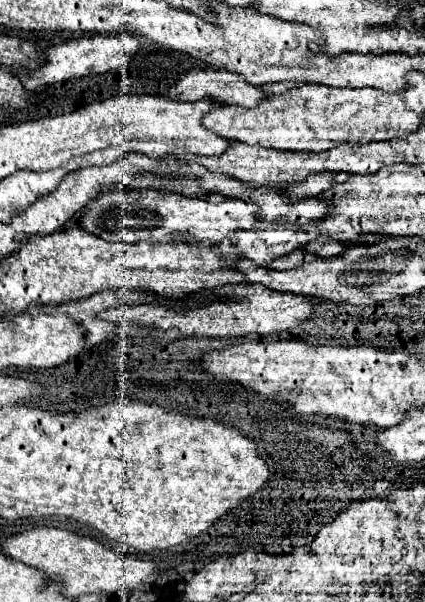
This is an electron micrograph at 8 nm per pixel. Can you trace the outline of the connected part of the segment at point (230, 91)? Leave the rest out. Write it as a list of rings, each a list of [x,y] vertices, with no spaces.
[[[195,68],[185,72],[177,84],[173,84],[165,94],[165,98],[171,98],[175,102],[179,100],[215,100],[219,104],[237,104],[237,106],[247,106],[253,108],[255,104],[259,104],[265,94],[247,84],[241,76],[229,74],[229,72],[217,72],[211,68]]]

